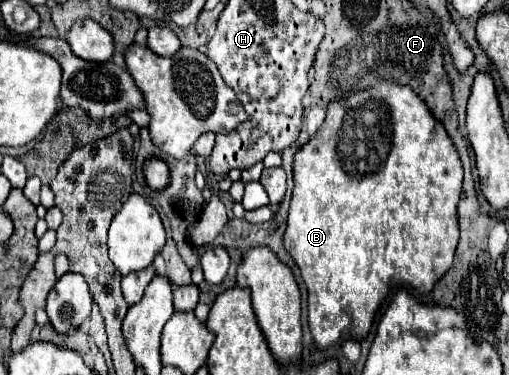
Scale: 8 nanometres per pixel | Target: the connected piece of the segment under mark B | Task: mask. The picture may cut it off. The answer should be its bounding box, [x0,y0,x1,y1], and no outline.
[285,79,463,349]

